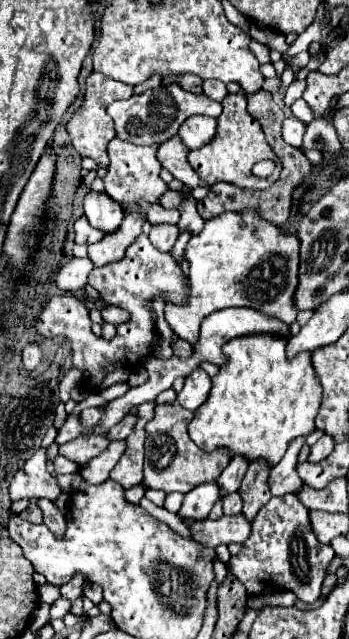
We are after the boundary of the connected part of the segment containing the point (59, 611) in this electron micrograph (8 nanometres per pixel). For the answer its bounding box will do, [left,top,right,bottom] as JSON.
[50,597,72,619]

